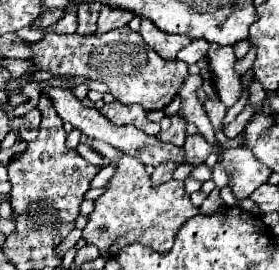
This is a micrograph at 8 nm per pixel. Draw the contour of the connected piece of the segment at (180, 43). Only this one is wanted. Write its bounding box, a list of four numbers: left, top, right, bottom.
[138,19,190,59]

